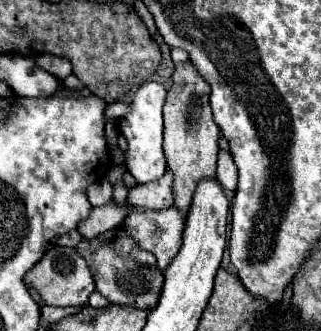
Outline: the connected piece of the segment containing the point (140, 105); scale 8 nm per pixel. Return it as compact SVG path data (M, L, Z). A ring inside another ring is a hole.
M150 81L144 83L134 99L132 99L132 111L122 117L120 131L128 141L128 151L126 151L126 167L128 173L134 175L136 183L150 183L160 179L166 173L166 159L162 153L162 105L166 99L166 89L162 83Z

